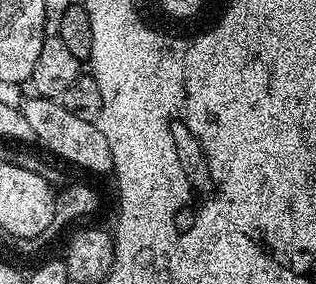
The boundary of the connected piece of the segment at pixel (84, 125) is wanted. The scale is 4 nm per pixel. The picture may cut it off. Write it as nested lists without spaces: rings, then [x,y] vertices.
[[[37,96],[25,99],[24,113],[28,124],[32,124],[34,138],[42,141],[55,159],[71,167],[74,165],[82,170],[91,170],[94,174],[109,175],[113,171],[112,148],[108,146],[108,140],[104,140],[104,132],[100,132],[100,128],[94,122],[80,120],[80,116],[72,116],[72,112],[68,112],[68,108],[64,108],[61,101]]]

